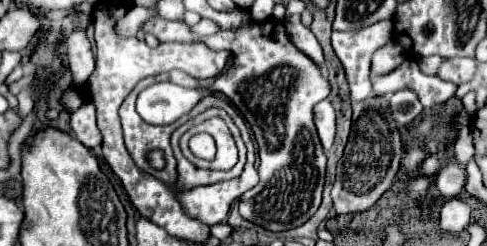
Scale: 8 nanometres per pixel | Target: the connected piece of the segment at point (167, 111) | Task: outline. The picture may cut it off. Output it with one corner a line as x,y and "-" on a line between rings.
154,16
142,24
144,32
152,32
160,42
202,40
214,50
232,50
234,64
206,88
184,88
178,84
154,84
140,92
136,110
150,124
172,124
188,114
206,94
224,94
230,104
244,116
260,148
260,182
240,196
242,218
272,230
292,230
308,222
320,206
326,156
312,122
312,108
330,94
330,82
320,66
300,52
278,22
272,34
264,34
262,22
250,20
236,30
220,30
218,34
198,38
186,24
170,22

